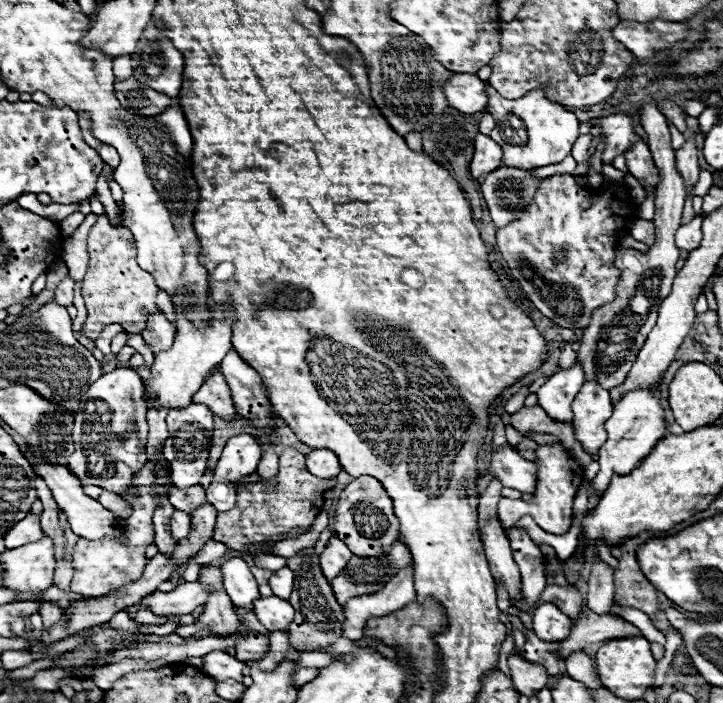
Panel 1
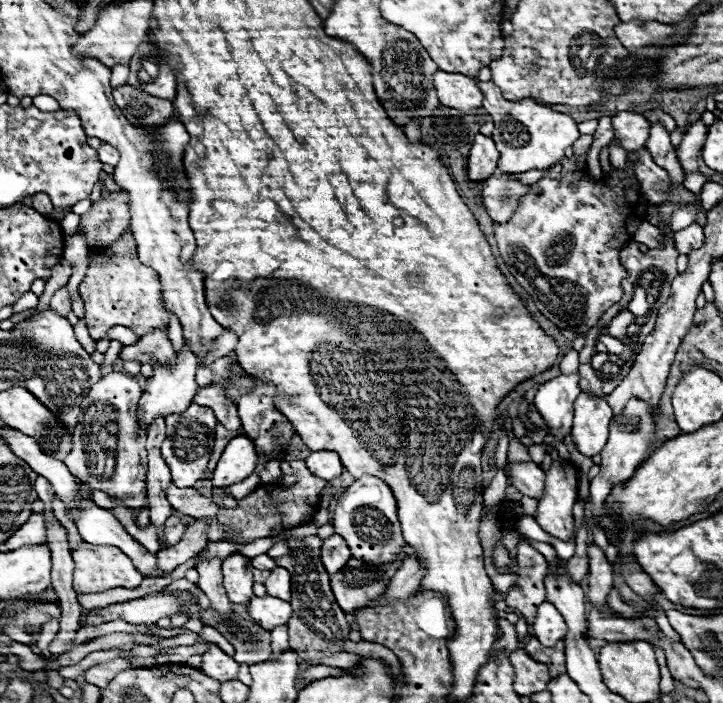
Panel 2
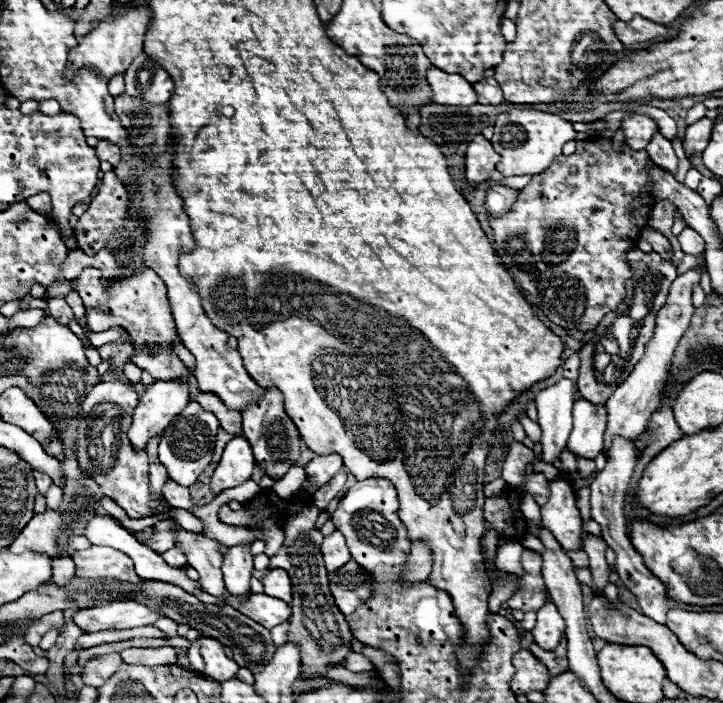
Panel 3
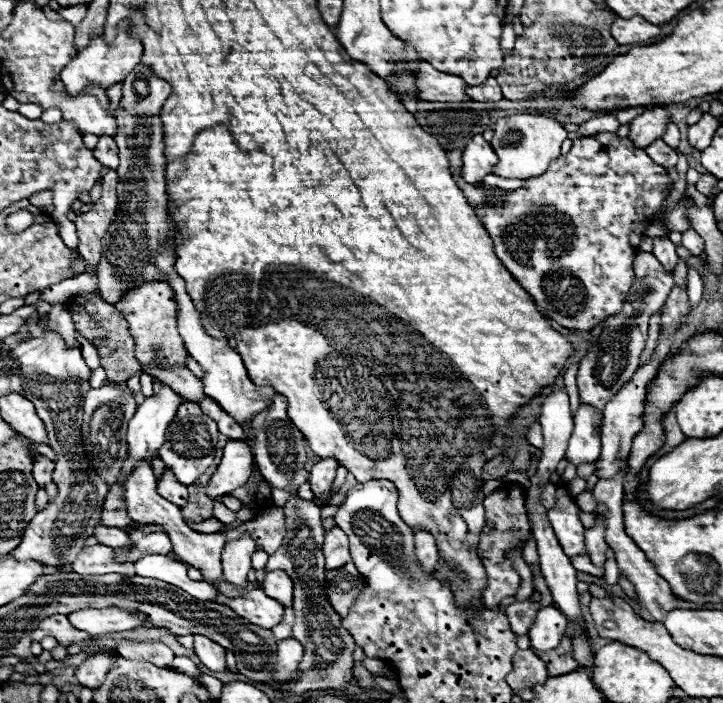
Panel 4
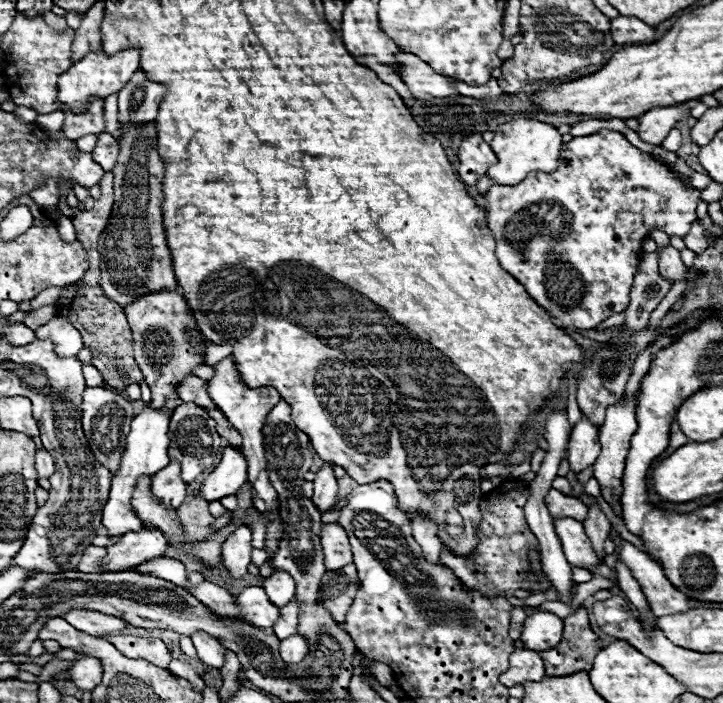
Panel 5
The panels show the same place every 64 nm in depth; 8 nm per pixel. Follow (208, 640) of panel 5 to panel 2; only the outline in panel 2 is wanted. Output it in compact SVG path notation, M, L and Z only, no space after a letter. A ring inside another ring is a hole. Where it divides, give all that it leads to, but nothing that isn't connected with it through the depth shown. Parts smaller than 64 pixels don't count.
M210 642L210 646L204 652L204 664L202 664L202 672L214 680L226 682L226 680L234 680L238 674L240 664L230 658L228 654L224 654L216 644Z

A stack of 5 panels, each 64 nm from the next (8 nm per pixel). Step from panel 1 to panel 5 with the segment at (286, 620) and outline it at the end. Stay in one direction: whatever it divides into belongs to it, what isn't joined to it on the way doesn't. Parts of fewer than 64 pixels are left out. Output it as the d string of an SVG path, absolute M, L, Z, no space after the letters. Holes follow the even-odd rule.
M248 586L238 594L238 606L244 616L258 628L270 630L280 616L280 610L268 600L262 586Z

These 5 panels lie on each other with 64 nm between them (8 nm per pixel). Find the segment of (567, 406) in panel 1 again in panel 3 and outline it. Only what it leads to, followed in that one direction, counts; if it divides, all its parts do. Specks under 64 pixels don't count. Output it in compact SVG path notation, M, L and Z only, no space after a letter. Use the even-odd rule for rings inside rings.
M562 378L558 384L542 390L536 396L536 408L538 408L538 424L542 426L542 462L554 462L560 458L562 450L566 448L568 434L572 432L572 396L574 386L570 380Z

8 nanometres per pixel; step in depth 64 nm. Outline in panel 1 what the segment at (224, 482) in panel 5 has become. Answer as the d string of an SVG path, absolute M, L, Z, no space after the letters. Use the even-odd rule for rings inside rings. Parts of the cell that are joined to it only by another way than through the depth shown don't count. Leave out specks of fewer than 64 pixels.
M238 434L228 440L224 452L214 468L216 482L238 482L254 474L260 462L260 442L250 434Z

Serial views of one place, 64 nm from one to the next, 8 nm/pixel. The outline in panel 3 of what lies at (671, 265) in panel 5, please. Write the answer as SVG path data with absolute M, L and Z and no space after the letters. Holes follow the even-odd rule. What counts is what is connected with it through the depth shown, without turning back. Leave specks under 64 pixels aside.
M648 226L642 230L642 236L640 238L644 238L644 240L648 240L650 244L652 244L652 248L654 248L654 252L658 252L662 258L668 258L668 260L672 260L672 246L670 246L670 240L666 238L666 236L662 236L660 232L656 232L656 230L650 230Z

